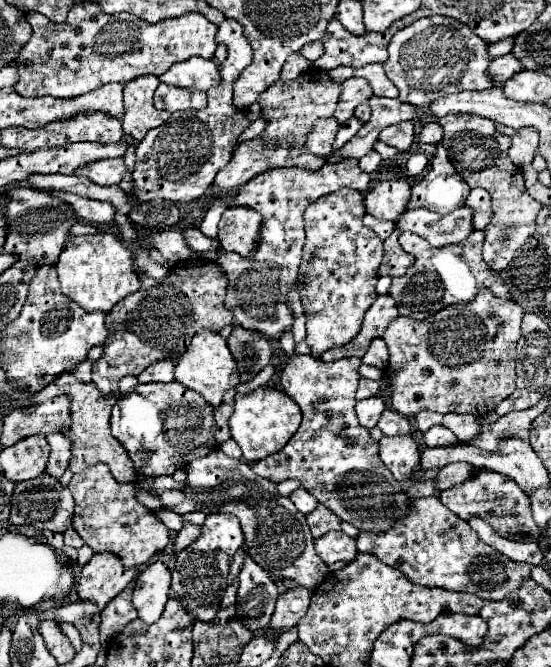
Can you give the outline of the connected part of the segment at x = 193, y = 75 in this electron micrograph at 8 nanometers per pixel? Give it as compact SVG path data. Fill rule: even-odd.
M188 58L184 62L172 64L172 68L160 76L160 82L206 92L208 88L218 86L220 74L218 74L218 66L212 60Z

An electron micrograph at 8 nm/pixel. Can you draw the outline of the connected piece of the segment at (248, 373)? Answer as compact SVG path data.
M234 326L228 336L228 348L238 364L238 374L242 382L250 382L272 358L270 340L264 334L246 330L242 326Z

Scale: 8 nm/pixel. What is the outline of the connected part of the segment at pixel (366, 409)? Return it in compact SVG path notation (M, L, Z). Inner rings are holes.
M374 396L374 398L366 398L366 400L360 400L356 404L356 414L358 414L358 420L364 428L372 430L378 420L380 420L380 414L386 410L386 404L382 398Z

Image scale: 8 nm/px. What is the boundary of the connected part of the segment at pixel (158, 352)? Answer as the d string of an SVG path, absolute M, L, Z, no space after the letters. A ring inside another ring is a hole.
M192 258L192 262L178 262L162 280L140 274L140 282L142 286L136 294L120 300L106 314L108 338L104 354L92 364L92 382L102 394L116 392L120 378L140 374L150 364L160 360L178 362L198 330L210 328L220 332L234 322L234 314L224 306L228 278L214 262Z

